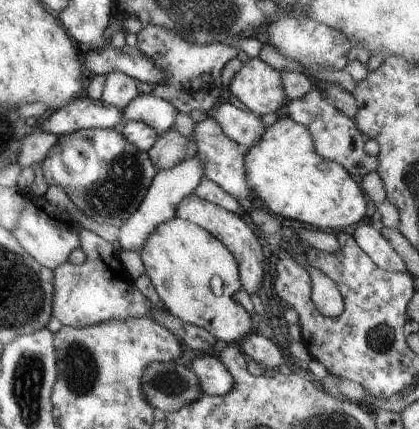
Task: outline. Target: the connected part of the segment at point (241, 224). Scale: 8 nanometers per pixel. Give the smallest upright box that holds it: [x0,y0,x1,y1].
[176,194,267,294]

